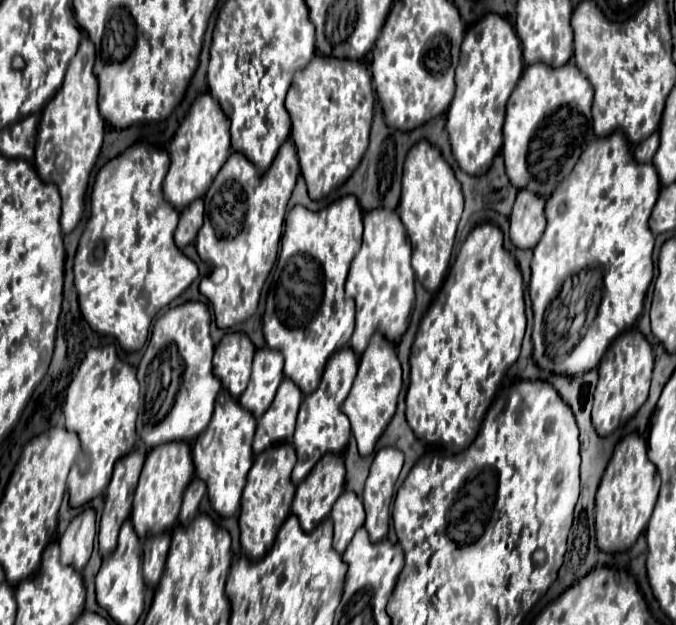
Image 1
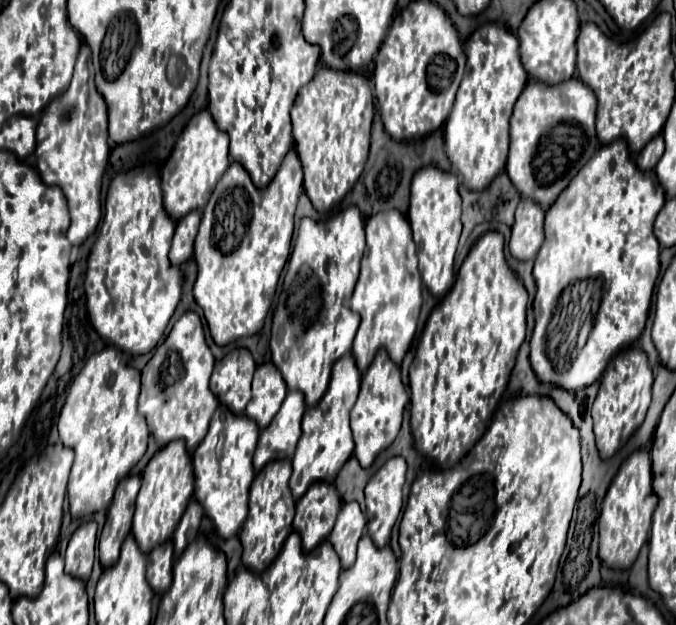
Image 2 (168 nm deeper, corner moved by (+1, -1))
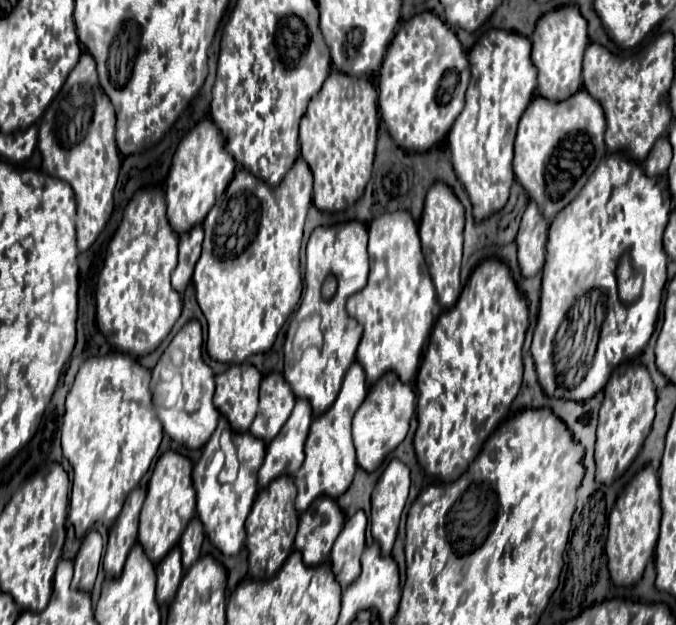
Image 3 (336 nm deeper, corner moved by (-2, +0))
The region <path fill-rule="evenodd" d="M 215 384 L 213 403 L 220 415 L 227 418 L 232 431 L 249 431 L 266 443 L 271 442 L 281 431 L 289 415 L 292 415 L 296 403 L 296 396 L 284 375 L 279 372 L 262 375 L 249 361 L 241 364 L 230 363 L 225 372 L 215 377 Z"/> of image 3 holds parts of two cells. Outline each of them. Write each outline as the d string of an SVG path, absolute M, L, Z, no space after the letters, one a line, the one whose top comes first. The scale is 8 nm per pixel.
M230 363L227 370L215 377L213 403L220 415L227 418L232 431L249 431L258 412L262 373L249 364Z
M279 372L266 373L260 383L258 412L249 428L250 434L269 443L284 427L296 403L291 387Z

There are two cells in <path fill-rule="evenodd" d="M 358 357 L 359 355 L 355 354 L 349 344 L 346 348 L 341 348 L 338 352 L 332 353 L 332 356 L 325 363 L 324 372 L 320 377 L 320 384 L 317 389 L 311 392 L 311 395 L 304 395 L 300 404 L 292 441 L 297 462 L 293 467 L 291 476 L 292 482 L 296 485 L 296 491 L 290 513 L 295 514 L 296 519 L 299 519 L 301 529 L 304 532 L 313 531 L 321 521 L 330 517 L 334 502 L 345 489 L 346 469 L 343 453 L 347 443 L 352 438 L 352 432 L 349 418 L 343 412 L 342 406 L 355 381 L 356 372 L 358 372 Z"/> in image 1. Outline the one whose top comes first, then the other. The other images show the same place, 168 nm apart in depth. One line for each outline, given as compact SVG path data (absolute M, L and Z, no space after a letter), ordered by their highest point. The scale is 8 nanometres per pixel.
M350 345L332 353L325 363L324 372L320 377L320 384L311 395L304 395L300 410L296 418L296 428L293 435L292 446L296 451L297 462L293 467L292 482L300 484L307 477L313 466L328 452L344 453L347 443L352 438L349 418L343 412L343 404L347 399L356 372L358 372L358 357Z
M328 452L313 466L307 477L296 485L295 496L292 501L290 513L299 519L301 529L311 532L321 521L330 517L334 502L343 493L346 483L346 469L344 455Z

